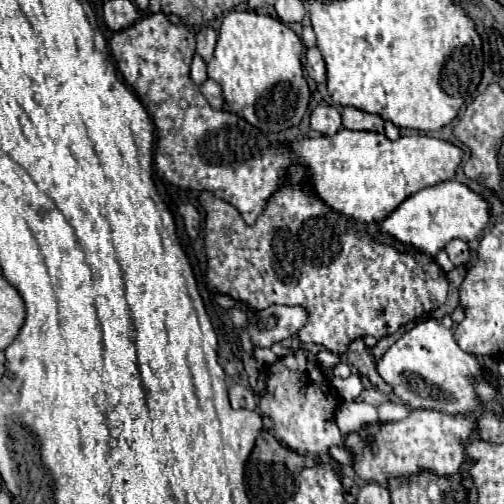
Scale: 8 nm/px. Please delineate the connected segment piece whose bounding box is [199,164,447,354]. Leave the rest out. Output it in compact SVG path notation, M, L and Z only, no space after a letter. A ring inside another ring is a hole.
M293 164L293 166L287 168L285 182L271 194L271 198L265 204L265 210L261 212L261 216L257 218L257 222L253 226L243 222L243 218L241 218L241 214L237 212L235 206L231 206L229 202L225 202L225 200L221 200L217 196L211 196L211 192L201 192L199 202L201 202L201 206L205 208L205 214L207 214L205 216L205 250L207 250L207 286L209 286L209 290L215 292L215 294L227 294L233 300L243 302L243 304L247 304L253 310L265 310L271 304L289 304L289 306L301 304L301 306L305 306L307 312L309 312L309 320L299 330L299 340L301 342L313 342L317 346L327 348L333 354L343 354L353 340L363 338L367 334L375 336L377 340L383 338L383 336L395 334L407 322L417 320L423 314L429 314L429 312L437 310L447 300L447 278L445 278L445 272L439 268L439 264L435 264L433 256L427 256L427 254L417 252L417 250L413 250L413 252L399 252L395 246L373 242L367 232L349 228L347 226L347 218L343 214L327 208L327 204L323 204L323 200L319 200L319 196L315 196L313 188L311 188L311 182L309 182L307 168L301 166L301 164Z

